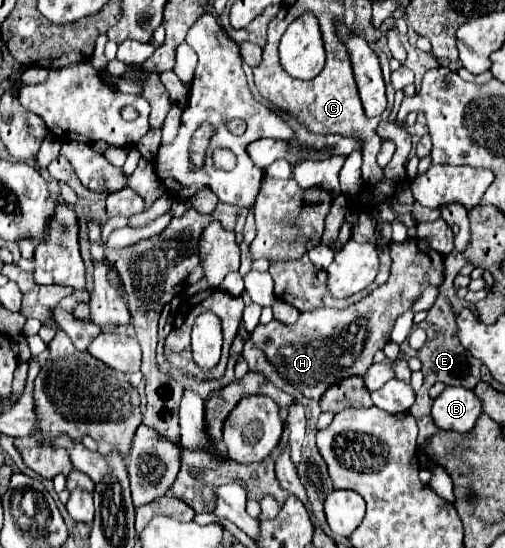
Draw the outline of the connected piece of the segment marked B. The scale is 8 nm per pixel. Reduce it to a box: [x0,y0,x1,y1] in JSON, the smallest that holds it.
[432,386,482,432]

